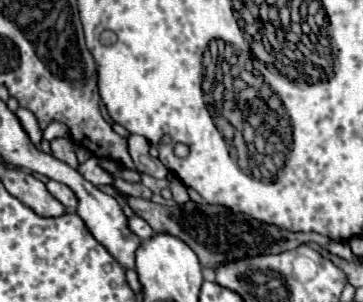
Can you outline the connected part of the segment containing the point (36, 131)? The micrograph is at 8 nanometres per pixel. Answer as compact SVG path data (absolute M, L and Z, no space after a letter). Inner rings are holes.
M18 108L18 110L16 110L16 116L18 116L18 120L20 120L24 132L28 134L30 142L32 142L34 146L38 146L40 140L42 140L42 130L40 130L40 126L38 126L34 114L32 114L30 110L26 110L26 108Z

